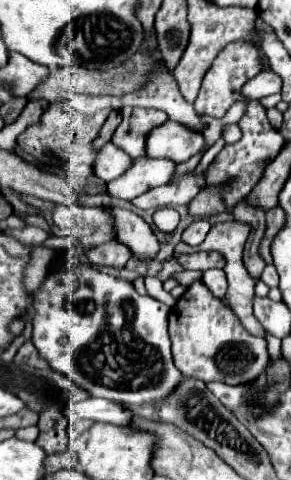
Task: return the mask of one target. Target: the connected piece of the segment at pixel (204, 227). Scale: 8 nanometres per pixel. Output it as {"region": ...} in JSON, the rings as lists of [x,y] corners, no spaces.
{"region":[[[198,218],[182,232],[182,240],[190,246],[198,246],[206,238],[208,230],[210,230],[210,222],[204,220],[204,218]]]}

